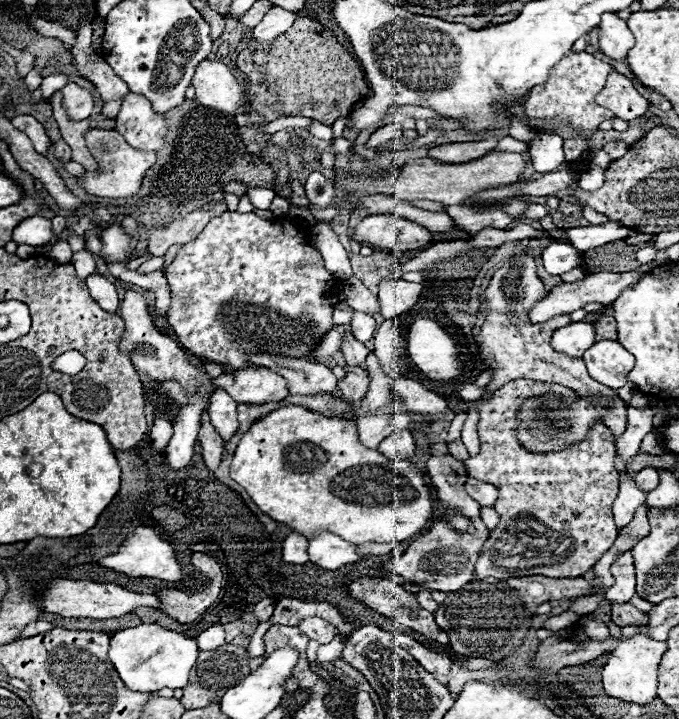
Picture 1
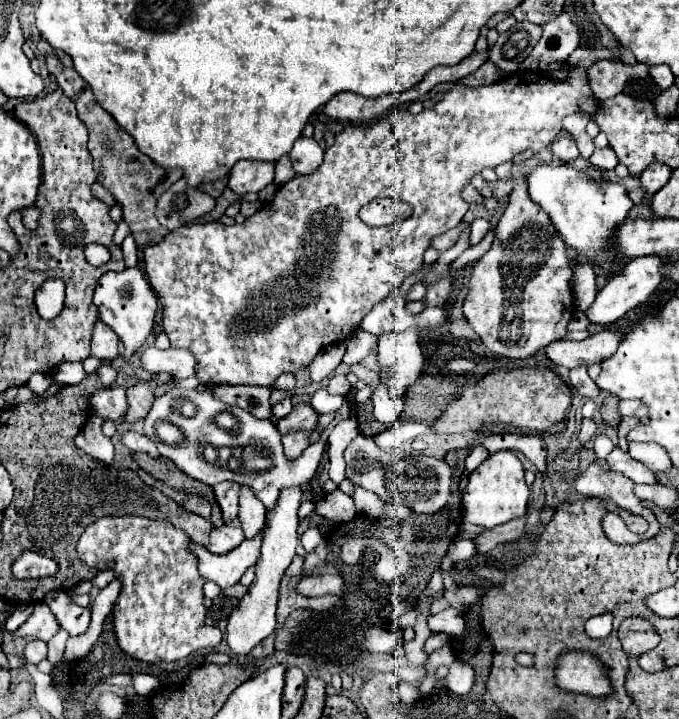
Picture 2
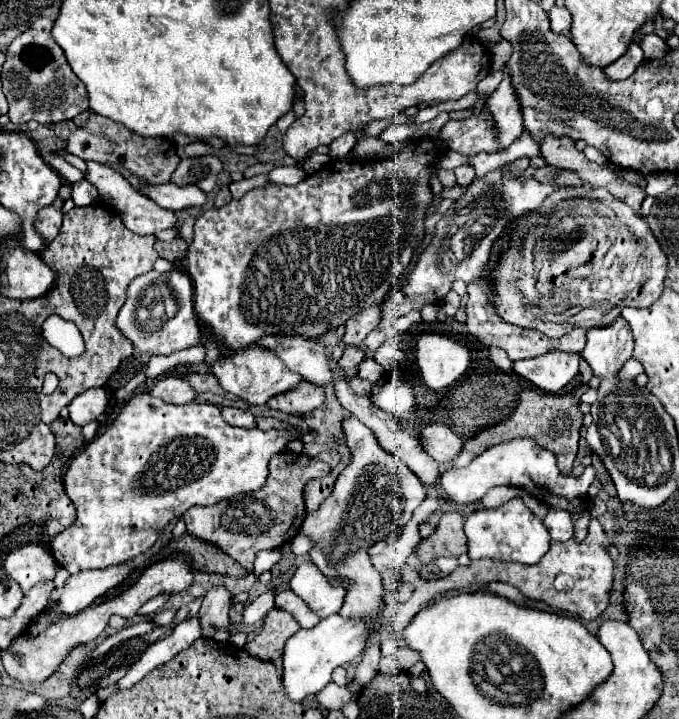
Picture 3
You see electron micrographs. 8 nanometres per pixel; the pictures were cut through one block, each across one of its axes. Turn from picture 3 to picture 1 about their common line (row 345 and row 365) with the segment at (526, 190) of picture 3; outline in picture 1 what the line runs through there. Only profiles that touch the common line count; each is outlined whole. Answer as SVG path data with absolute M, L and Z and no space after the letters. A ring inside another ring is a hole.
M374 354L366 358L366 372L370 376L370 386L368 396L364 396L360 404L360 410L364 414L374 414L374 410L384 410L392 402L392 378L382 370Z

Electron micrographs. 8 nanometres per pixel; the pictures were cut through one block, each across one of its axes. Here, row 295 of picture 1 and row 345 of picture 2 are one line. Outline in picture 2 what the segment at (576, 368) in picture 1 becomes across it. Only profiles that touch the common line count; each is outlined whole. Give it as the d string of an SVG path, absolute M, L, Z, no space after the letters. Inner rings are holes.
M524 176L516 180L510 194L510 204L494 232L496 238L492 248L472 266L470 292L464 300L464 316L470 322L472 330L482 338L486 348L490 348L498 356L522 360L548 346L552 340L562 338L562 334L566 332L566 324L574 314L574 296L570 288L572 268L566 256L564 240L556 232L550 216L546 216L546 212L530 200Z

